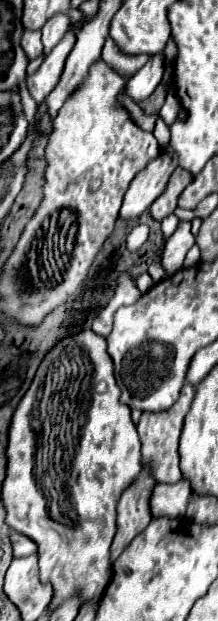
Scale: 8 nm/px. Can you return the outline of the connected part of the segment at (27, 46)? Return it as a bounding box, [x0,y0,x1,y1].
[22,30,42,60]

